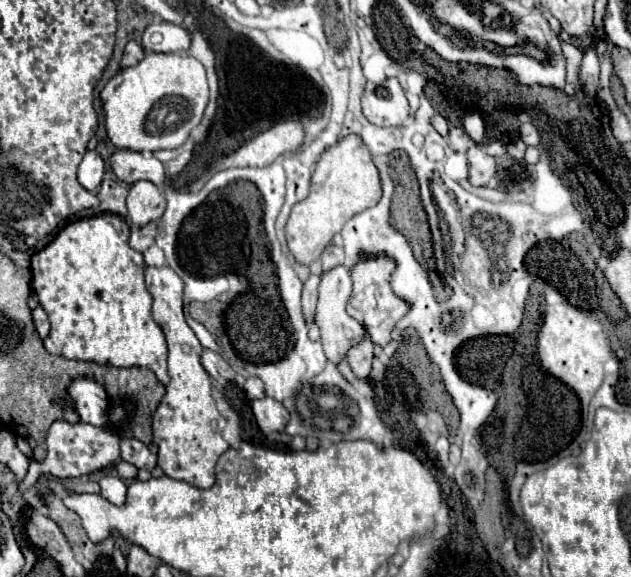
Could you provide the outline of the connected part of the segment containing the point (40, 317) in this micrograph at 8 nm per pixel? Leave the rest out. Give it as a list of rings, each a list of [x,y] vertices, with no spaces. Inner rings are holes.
[[[36,307],[36,309],[32,311],[32,317],[34,317],[36,331],[40,333],[40,337],[42,337],[42,339],[46,339],[46,337],[48,337],[48,333],[50,333],[50,321],[48,321],[46,311],[44,311],[42,307]]]

